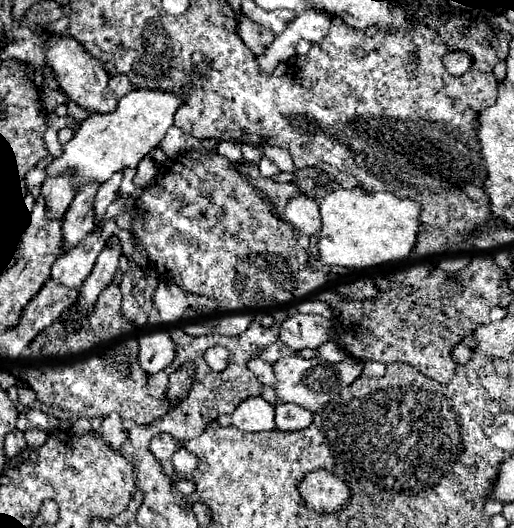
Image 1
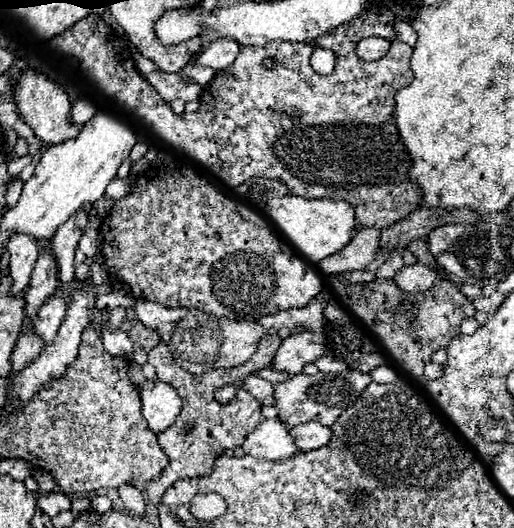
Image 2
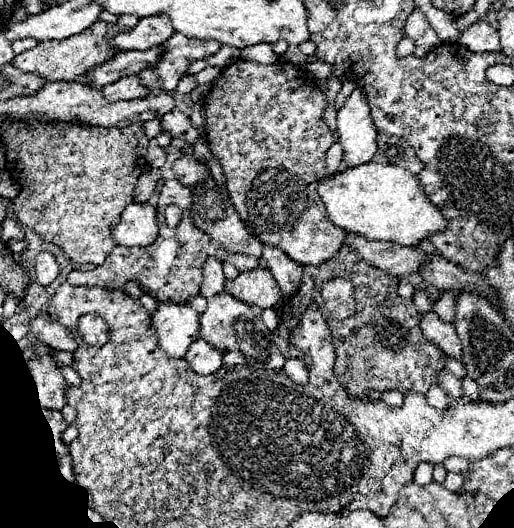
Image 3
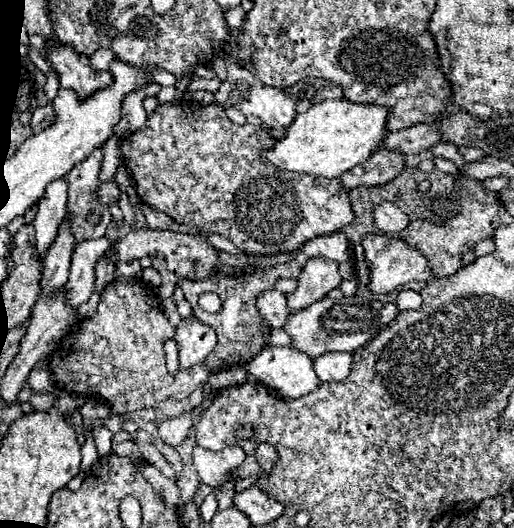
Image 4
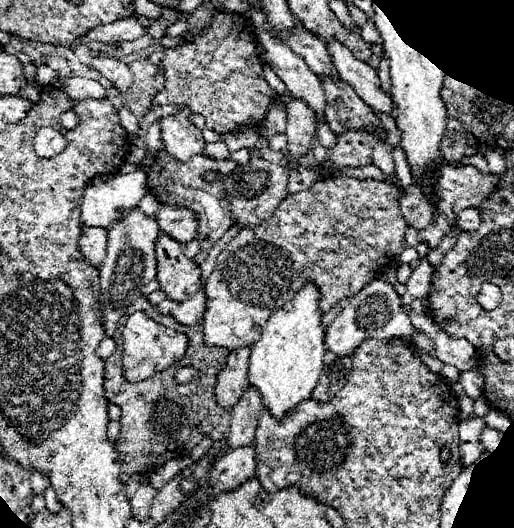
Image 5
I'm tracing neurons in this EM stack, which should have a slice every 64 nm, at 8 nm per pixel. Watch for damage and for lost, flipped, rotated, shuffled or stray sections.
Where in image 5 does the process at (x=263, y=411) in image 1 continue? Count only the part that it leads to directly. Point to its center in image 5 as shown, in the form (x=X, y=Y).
(x=106, y=199)

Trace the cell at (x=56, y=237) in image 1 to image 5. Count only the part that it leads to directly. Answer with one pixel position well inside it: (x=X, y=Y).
(x=307, y=1)

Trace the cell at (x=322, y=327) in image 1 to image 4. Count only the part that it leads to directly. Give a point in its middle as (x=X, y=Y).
(x=320, y=276)

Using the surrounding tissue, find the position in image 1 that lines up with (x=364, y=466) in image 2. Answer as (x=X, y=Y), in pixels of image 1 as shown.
(x=335, y=458)

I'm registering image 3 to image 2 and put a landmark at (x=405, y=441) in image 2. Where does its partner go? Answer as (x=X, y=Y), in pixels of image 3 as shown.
(x=268, y=434)

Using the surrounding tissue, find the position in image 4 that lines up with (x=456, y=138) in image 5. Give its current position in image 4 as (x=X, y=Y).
(x=46, y=114)

